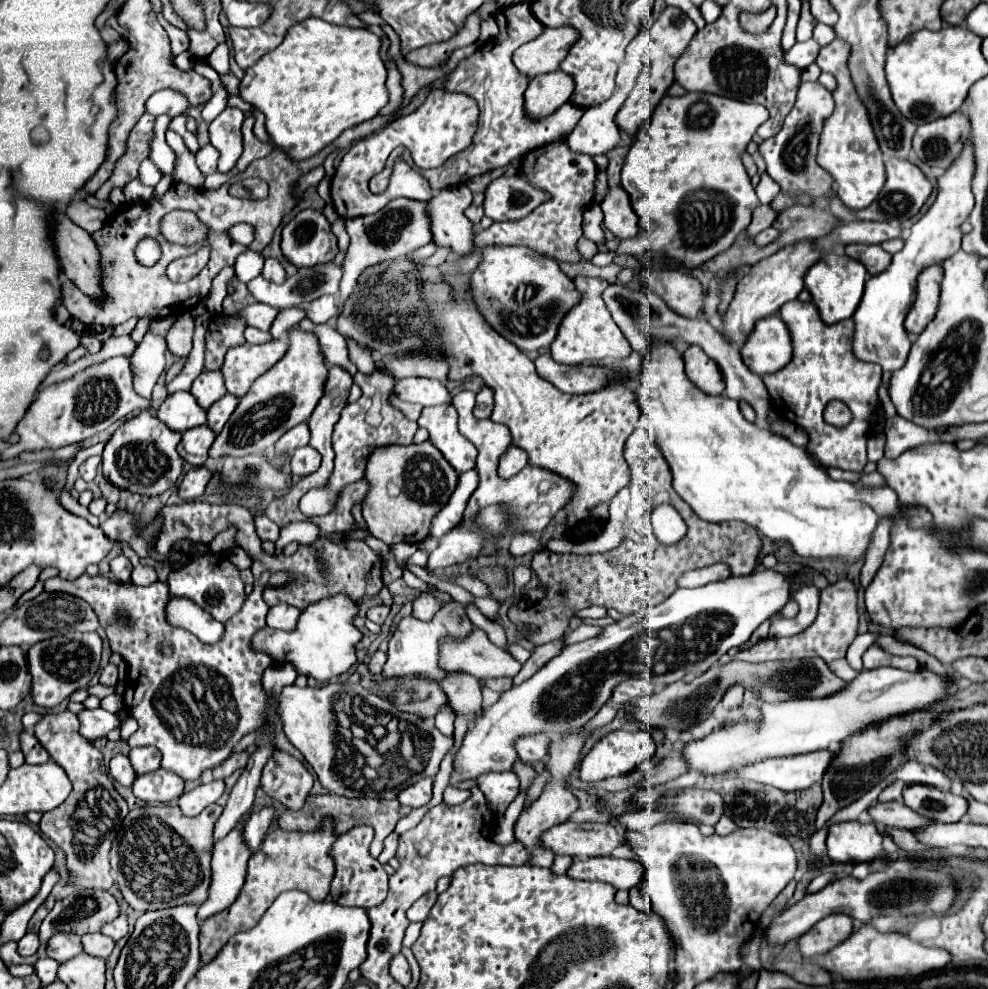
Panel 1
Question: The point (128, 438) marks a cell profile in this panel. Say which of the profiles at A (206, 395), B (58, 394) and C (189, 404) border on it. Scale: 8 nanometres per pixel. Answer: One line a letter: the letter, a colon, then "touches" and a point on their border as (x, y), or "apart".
A: apart
B: touches (136, 412)
C: touches (167, 425)

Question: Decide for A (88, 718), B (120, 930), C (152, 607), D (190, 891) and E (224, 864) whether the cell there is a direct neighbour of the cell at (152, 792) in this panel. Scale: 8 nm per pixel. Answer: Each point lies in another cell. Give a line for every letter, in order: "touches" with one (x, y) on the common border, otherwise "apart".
A: apart
B: apart
C: touches (173, 773)
D: touches (161, 803)
E: apart

